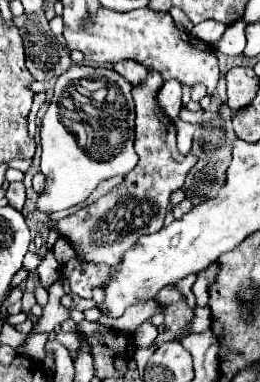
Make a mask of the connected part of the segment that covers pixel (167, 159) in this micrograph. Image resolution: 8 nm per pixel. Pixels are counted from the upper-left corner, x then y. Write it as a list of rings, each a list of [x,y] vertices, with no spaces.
[[[155,70],[147,74],[147,78],[133,88],[133,100],[137,110],[135,120],[135,152],[139,154],[137,166],[125,176],[123,184],[113,188],[105,198],[89,208],[81,208],[77,214],[71,214],[59,222],[49,222],[49,226],[57,226],[59,232],[77,244],[77,252],[85,256],[87,262],[117,266],[123,260],[123,254],[133,248],[141,236],[159,232],[163,228],[165,212],[169,206],[169,196],[179,190],[185,182],[187,172],[195,164],[197,156],[183,156],[177,150],[175,142],[175,122],[167,118],[167,114],[157,104],[159,88],[163,86],[163,76]]]

